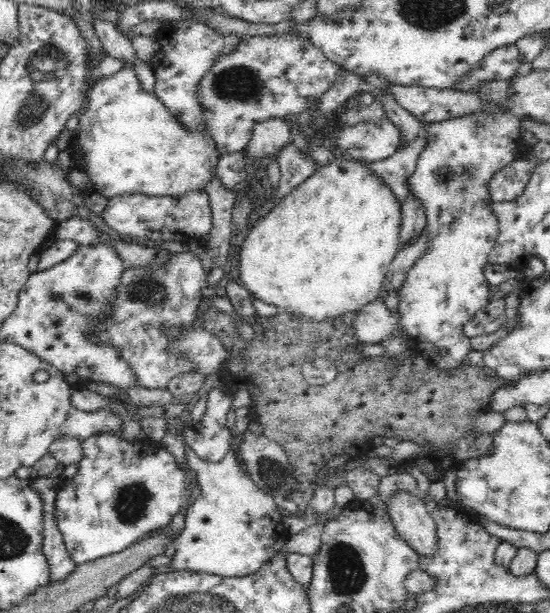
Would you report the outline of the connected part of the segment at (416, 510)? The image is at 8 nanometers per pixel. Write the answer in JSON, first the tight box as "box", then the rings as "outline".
{"box":[385,493,439,557],"outline":[[[395,493],[385,504],[401,540],[420,557],[435,556],[439,548],[437,527],[429,509],[417,497],[417,493]]]}

